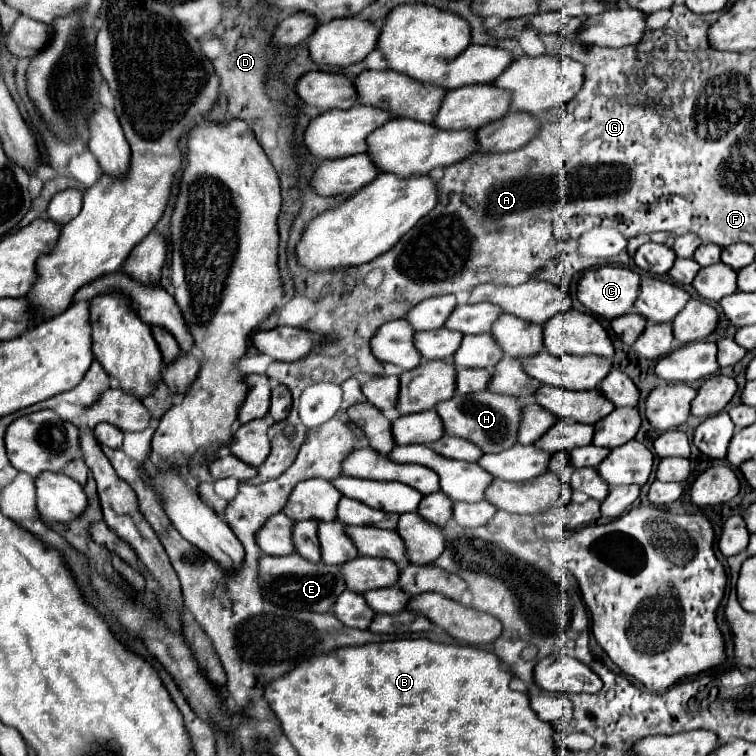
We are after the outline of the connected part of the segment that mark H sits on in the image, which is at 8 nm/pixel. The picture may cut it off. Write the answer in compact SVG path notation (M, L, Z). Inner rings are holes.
M482 390L476 394L456 394L454 398L444 400L436 406L436 412L444 422L446 434L462 436L474 442L476 446L480 446L486 454L502 452L516 444L522 410L524 410L522 398L514 398L508 394L496 394L490 390Z

